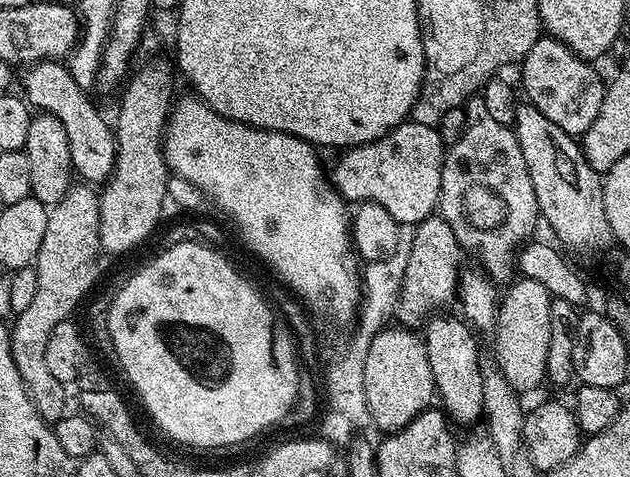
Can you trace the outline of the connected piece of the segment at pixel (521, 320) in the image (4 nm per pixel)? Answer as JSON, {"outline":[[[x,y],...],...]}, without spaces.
{"outline":[[[522,277],[514,280],[507,288],[509,289],[506,295],[504,292],[498,302],[497,321],[493,328],[493,358],[513,389],[524,393],[546,380],[553,296],[549,289],[537,280]]]}

